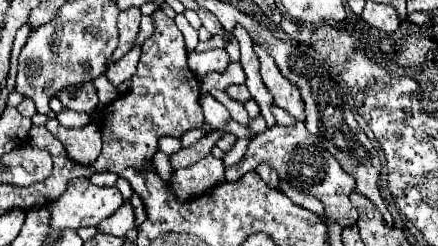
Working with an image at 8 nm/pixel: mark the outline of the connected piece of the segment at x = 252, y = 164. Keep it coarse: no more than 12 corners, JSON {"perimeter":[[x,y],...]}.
{"perimeter":[[304,122],[254,136],[226,168],[236,182],[268,164],[318,198],[326,218],[354,226],[356,182]]}

